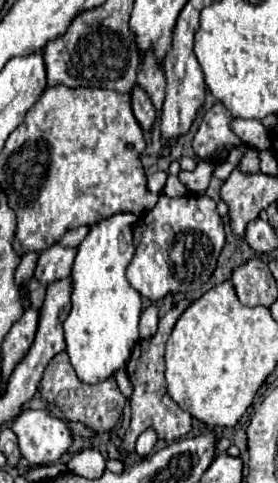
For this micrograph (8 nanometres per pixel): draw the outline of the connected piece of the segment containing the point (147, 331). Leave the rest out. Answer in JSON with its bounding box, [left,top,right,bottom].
[140,305,158,339]

